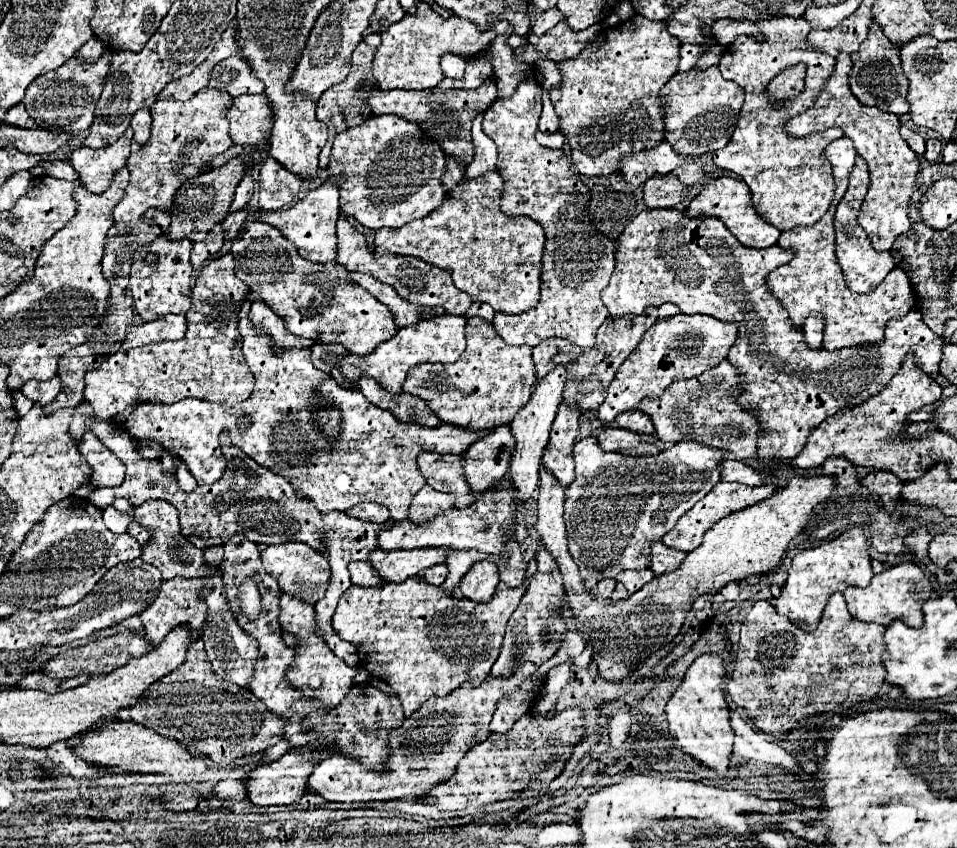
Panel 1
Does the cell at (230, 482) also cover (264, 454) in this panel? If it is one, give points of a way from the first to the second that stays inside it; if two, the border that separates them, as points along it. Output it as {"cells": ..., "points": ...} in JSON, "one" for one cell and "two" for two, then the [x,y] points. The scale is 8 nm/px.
{"cells":"two","points":[[249,457],[254,459],[259,465],[269,469],[269,471],[286,477],[297,489],[300,489],[302,494]]}

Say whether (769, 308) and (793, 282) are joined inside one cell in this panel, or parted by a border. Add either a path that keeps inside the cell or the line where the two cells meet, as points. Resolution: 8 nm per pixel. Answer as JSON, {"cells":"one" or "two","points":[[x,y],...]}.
{"cells":"two","points":[[795,255],[792,261],[777,267],[766,278],[767,289],[779,299],[780,304],[789,312],[789,319],[794,323]]}

